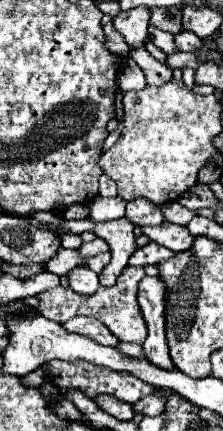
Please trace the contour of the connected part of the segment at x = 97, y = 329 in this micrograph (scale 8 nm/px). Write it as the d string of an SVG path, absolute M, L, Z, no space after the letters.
M75 316L71 318L67 324L63 324L67 330L71 332L79 332L81 336L87 336L91 340L95 340L97 344L103 344L103 346L113 346L117 348L119 346L119 340L117 336L113 336L105 324L99 324L99 320L93 320L93 318L85 318L85 316Z

